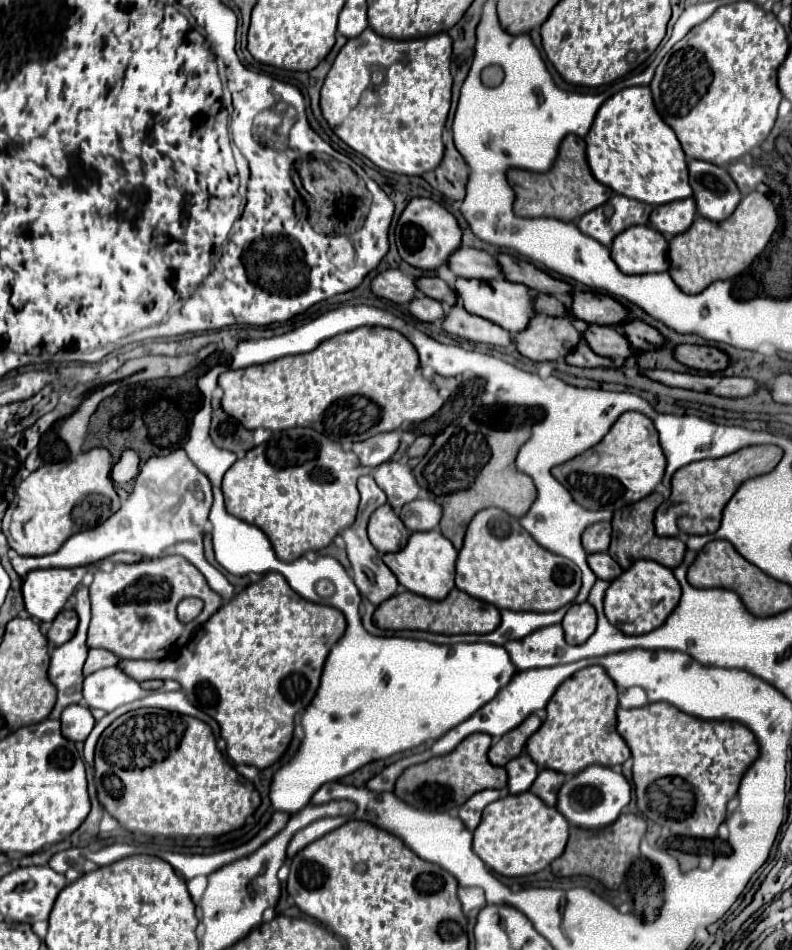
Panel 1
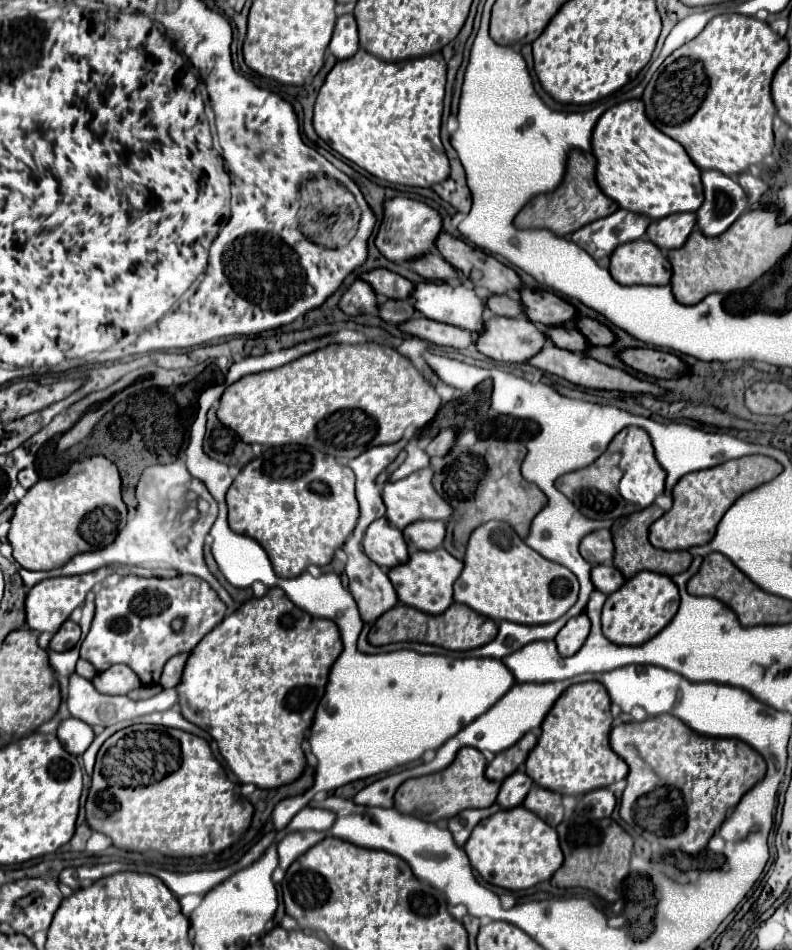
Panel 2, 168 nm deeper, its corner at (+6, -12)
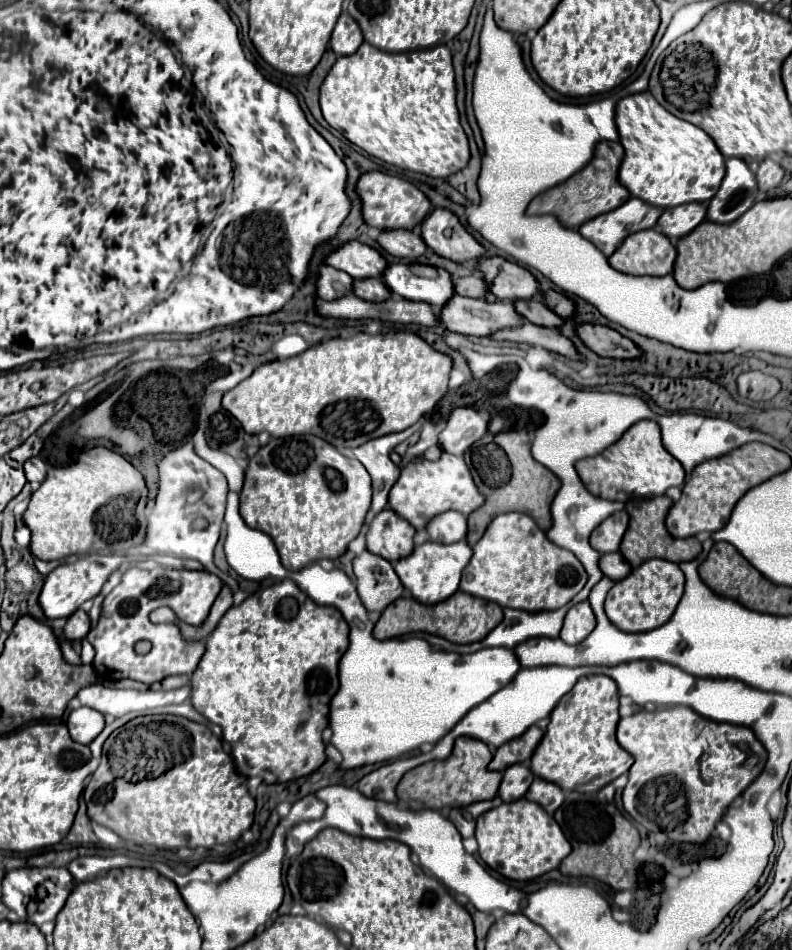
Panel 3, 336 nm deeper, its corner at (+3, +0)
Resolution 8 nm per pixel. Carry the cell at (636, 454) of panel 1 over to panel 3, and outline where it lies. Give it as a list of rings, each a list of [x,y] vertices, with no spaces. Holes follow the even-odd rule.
[[[640,420],[630,430],[624,432],[624,436],[606,448],[602,454],[584,458],[576,464],[576,470],[584,482],[584,486],[604,500],[620,500],[628,502],[632,498],[650,498],[650,496],[662,496],[672,486],[684,484],[684,466],[664,448],[660,440],[660,428],[652,420]]]

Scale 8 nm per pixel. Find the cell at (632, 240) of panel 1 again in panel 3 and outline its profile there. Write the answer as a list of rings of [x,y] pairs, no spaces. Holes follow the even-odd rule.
[[[652,228],[630,234],[608,258],[614,270],[632,276],[666,276],[672,272],[674,260],[672,242]]]

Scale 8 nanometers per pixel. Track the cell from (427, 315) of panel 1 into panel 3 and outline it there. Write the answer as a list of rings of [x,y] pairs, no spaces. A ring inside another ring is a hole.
[[[380,278],[354,280],[352,294],[356,294],[358,298],[364,298],[364,300],[370,300],[370,302],[382,302],[382,300],[390,298],[390,290],[384,286],[384,282]]]

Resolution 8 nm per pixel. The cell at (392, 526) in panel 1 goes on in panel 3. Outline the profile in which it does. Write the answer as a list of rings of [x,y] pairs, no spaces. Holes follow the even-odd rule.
[[[382,510],[370,522],[366,544],[372,554],[382,556],[388,562],[396,562],[414,550],[414,532],[414,526],[410,526],[396,512]]]

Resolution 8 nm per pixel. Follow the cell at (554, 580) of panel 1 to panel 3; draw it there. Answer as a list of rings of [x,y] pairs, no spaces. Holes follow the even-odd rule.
[[[508,512],[494,518],[474,546],[474,556],[462,572],[460,590],[506,608],[540,612],[562,608],[584,584],[586,570],[570,550],[550,542],[528,514]]]

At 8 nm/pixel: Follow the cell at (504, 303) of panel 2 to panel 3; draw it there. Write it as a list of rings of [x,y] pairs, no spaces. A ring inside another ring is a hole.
[[[470,274],[466,278],[454,278],[454,294],[468,296],[468,298],[482,298],[486,294],[486,284],[478,274]]]

